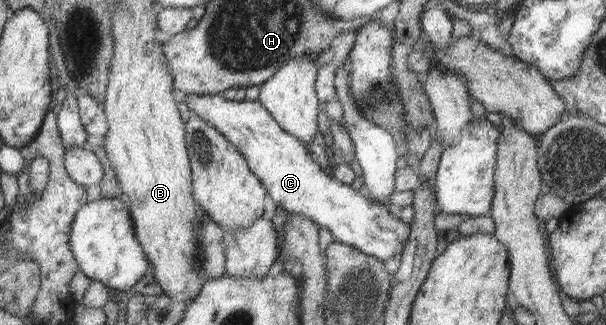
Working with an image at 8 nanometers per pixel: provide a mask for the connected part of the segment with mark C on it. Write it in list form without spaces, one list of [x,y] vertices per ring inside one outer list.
[[[182,94],[188,109],[217,129],[246,158],[250,172],[262,182],[270,197],[287,212],[309,217],[320,228],[328,228],[336,242],[387,261],[400,255],[409,240],[411,226],[390,213],[384,204],[369,200],[350,185],[335,179],[312,158],[306,145],[290,135],[259,103],[230,101],[216,95]]]

